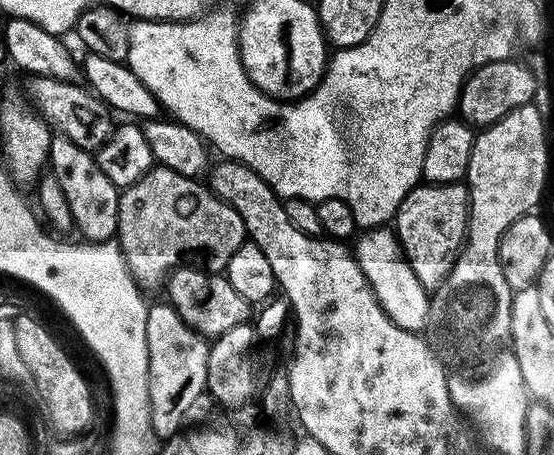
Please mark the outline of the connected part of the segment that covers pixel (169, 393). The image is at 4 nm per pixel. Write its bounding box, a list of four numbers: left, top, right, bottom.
[146,301,209,419]

